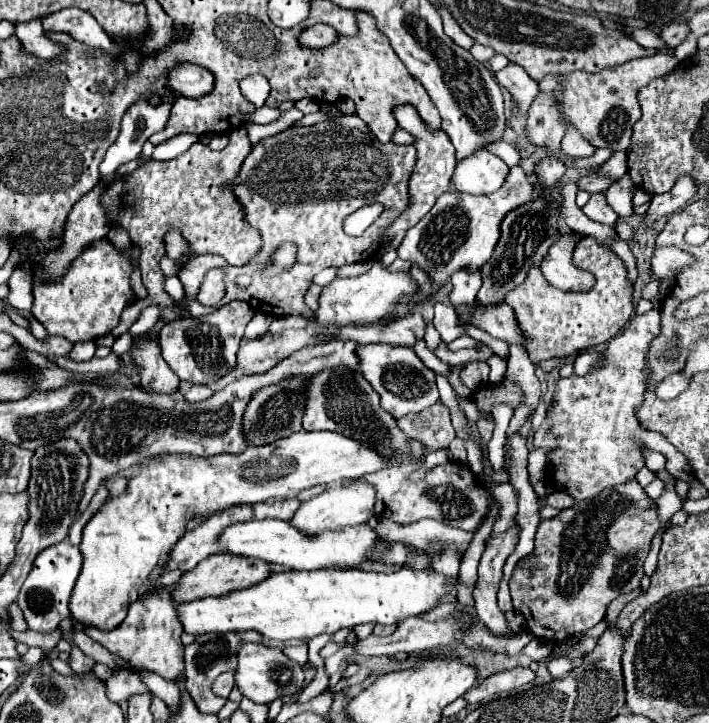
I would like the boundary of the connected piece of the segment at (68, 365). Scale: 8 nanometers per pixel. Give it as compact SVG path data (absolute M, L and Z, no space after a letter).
M109 355L105 359L97 359L93 357L91 361L85 361L85 363L75 363L67 357L59 357L57 359L57 365L65 367L65 369L71 369L71 371L77 371L77 373L103 373L103 375L111 375L111 373L117 373L119 369L119 357L117 355Z

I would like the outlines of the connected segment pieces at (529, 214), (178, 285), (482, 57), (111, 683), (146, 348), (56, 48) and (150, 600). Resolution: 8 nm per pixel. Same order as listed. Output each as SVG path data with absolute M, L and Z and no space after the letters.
M537 197L535 201L529 201L523 207L519 205L519 209L507 213L507 217L501 221L501 237L493 249L493 255L481 267L483 285L477 293L479 305L499 305L499 301L505 303L507 293L525 281L527 271L543 261L549 247L557 243L557 239L559 239L557 203L549 203L545 197Z
M167 277L165 290L173 297L175 302L180 302L185 295L184 287L178 277Z
M475 43L469 51L471 51L471 55L473 55L477 61L481 61L481 63L487 63L487 61L495 55L495 51L493 51L491 47L485 47L485 45L479 45L479 43Z
M119 669L105 681L107 696L114 703L127 701L129 697L149 691L140 677L129 669Z
M137 339L131 347L131 357L135 365L141 367L141 389L151 389L151 393L175 393L175 389L179 389L181 381L163 361L155 341Z
M41 17L15 23L15 35L19 37L19 41L23 43L27 53L43 57L43 59L53 59L63 51L61 45L55 45L45 37Z
M165 559L159 561L159 565L151 571L151 577L147 579L147 591L141 595L141 599L137 599L129 607L127 617L117 629L105 633L105 631L87 627L85 633L91 639L99 641L113 655L119 655L125 661L129 661L135 669L139 667L149 669L171 681L175 677L183 677L183 643L179 639L183 633L183 625L179 625L179 617L175 617L175 609L179 603L175 603L175 599L171 597L173 587L157 587L157 581L165 573L163 565L165 565Z

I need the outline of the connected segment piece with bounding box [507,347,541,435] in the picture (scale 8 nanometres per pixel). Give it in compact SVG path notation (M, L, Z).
M509 347L511 357L509 357L509 371L507 377L515 383L521 385L521 389L525 391L525 403L515 409L515 415L509 423L507 435L513 435L521 429L521 425L527 421L527 415L537 409L539 405L539 397L541 397L541 387L539 387L539 379L535 377L535 365L529 361L529 357L523 353L521 347Z

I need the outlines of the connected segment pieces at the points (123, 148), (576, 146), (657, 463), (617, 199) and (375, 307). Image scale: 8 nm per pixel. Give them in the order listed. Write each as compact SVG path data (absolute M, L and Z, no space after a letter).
M141 99L141 101L137 101L135 105L131 105L131 107L127 109L127 113L123 115L123 121L121 121L121 133L119 133L117 141L107 149L107 155L105 155L105 159L103 159L101 167L99 167L101 179L105 179L107 175L111 175L111 173L115 173L115 171L117 171L117 175L127 175L127 173L131 173L133 169L137 169L137 165L139 165L137 157L141 155L143 143L145 143L153 133L157 133L157 131L161 131L161 129L165 127L165 123L167 123L167 119L169 119L169 109L171 109L171 101L169 101L169 99L165 99L163 105L155 105L155 107L153 107L153 105L147 105L147 101Z
M567 127L563 141L561 141L561 151L571 157L589 157L595 153L595 147L589 145L589 141L583 141L583 137L579 137L579 133L575 133L575 129Z
M643 451L643 453L645 453L645 465L647 465L651 471L655 471L655 473L665 471L667 459L665 459L663 453L657 453L657 451Z
M623 175L623 179L619 183L615 183L615 185L611 185L607 189L607 203L621 217L633 215L633 209L631 209L631 193L629 193L631 187L633 187L633 181L629 179L629 175Z
M375 261L373 267L351 279L335 279L327 287L323 287L319 295L319 309L315 311L313 321L321 325L335 325L341 329L341 325L371 325L371 321L379 321L387 311L391 311L397 303L397 297L403 293L413 293L417 289L417 283L409 279L403 271L387 271L381 267L381 261Z

